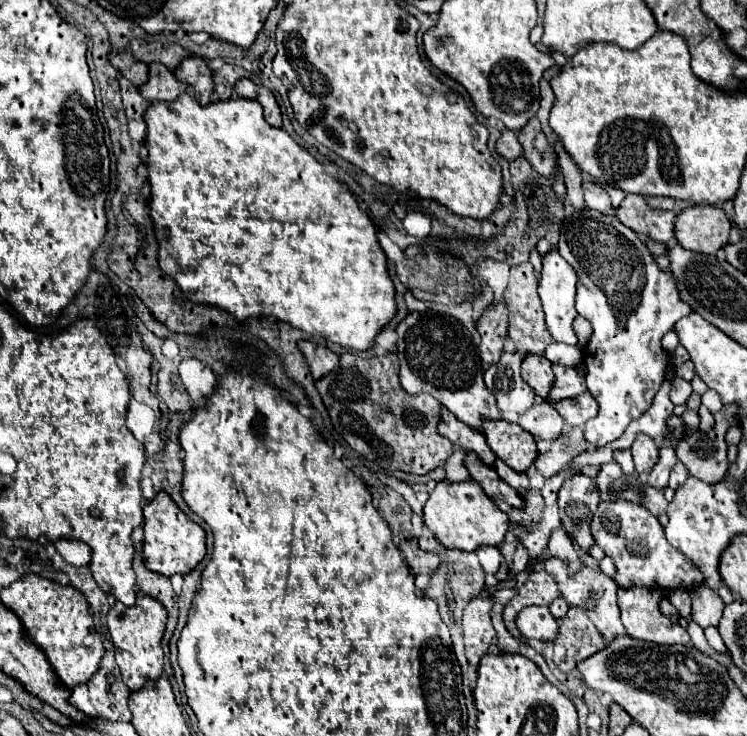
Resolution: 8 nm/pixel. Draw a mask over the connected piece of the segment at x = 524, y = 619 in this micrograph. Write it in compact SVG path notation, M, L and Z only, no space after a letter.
M527 607L517 617L517 627L527 639L535 641L555 641L557 619L551 615L549 607Z

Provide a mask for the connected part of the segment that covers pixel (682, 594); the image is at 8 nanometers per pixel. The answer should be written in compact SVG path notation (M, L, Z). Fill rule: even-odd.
M675 589L675 593L669 595L669 601L677 607L677 611L683 619L687 619L687 621L691 619L691 595L689 595L689 591Z

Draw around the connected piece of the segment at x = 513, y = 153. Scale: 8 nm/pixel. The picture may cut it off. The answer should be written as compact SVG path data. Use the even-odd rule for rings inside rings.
M505 129L505 131L501 133L501 139L497 141L497 153L499 153L501 157L505 157L507 161L513 161L513 159L517 159L519 155L523 155L523 147L521 147L521 143L517 141L517 135L515 135L513 131Z

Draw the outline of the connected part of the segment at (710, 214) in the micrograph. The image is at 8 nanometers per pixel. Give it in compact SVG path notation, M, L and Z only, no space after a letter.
M693 205L675 219L675 239L681 247L699 253L717 253L727 245L731 221L723 209L713 205Z

